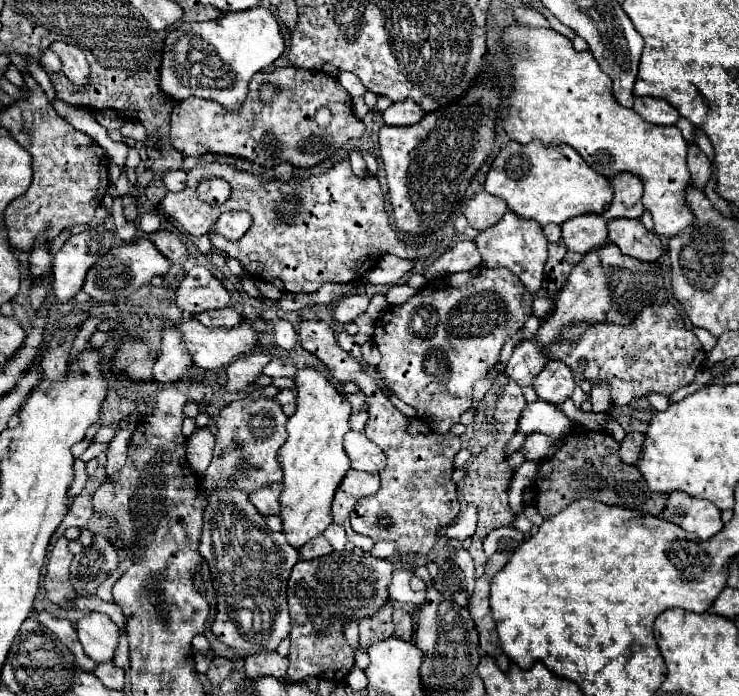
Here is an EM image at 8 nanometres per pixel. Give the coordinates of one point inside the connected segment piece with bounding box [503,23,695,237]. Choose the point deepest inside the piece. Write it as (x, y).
(561, 95)

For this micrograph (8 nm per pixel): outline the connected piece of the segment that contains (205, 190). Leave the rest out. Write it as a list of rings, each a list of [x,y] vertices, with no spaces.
[[[207,177],[197,185],[197,197],[209,205],[221,205],[231,197],[231,185],[221,177]]]

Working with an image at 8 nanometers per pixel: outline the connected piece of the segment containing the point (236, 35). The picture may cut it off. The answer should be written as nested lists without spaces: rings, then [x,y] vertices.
[[[263,7],[247,9],[243,13],[227,13],[213,21],[183,23],[165,37],[165,49],[159,67],[159,89],[171,99],[187,99],[195,95],[195,97],[219,101],[227,109],[237,109],[247,97],[247,85],[253,73],[269,67],[283,51],[285,51],[285,41],[279,23],[273,17],[273,13]]]

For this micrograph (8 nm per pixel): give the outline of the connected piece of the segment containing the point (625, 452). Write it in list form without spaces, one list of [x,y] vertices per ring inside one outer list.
[[[627,433],[625,439],[619,443],[619,457],[625,463],[635,463],[639,459],[641,447],[643,447],[643,435],[641,433]]]

